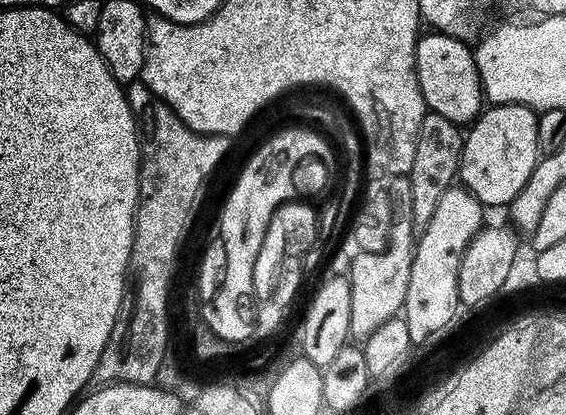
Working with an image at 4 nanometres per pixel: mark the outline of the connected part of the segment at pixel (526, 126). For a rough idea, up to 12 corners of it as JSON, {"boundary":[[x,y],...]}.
{"boundary":[[494,104],[464,133],[459,180],[512,204],[539,159],[538,113]]}

